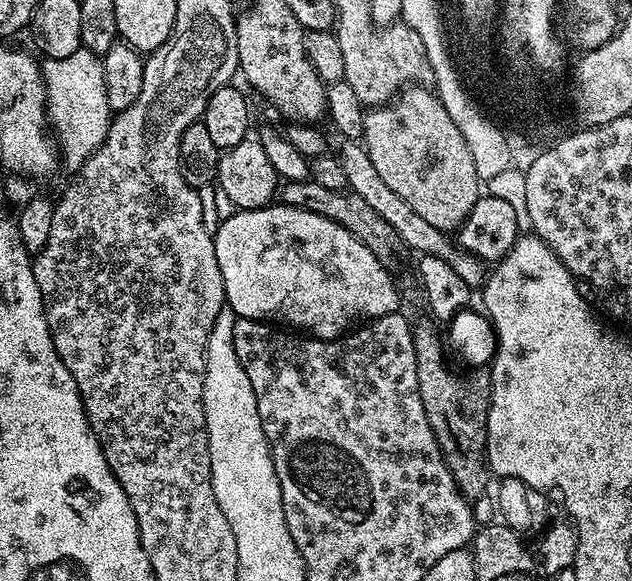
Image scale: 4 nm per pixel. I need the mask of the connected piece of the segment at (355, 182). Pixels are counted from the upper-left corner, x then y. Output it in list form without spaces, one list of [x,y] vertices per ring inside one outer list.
[[[342,139],[339,143],[338,161],[344,172],[344,178],[348,189],[365,200],[365,203],[373,208],[389,226],[394,230],[398,241],[403,242],[407,247],[415,250],[417,254],[431,254],[439,256],[444,262],[449,262],[453,248],[449,246],[446,233],[437,228],[431,227],[427,221],[418,218],[405,201],[400,200],[397,193],[392,192],[387,184],[380,179],[375,171],[374,164],[367,156],[364,147],[358,141]]]

